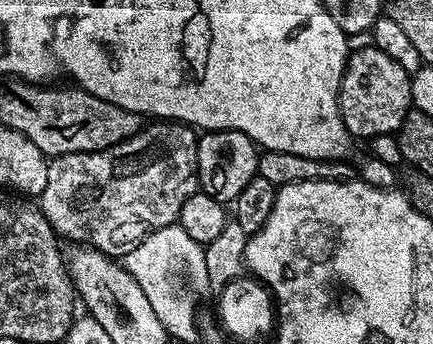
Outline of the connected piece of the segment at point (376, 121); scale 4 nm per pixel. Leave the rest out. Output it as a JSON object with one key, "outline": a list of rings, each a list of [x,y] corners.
{"outline":[[[366,43],[363,49],[358,49],[355,53],[353,50],[346,58],[346,70],[342,76],[342,85],[338,89],[338,105],[342,109],[344,127],[348,127],[355,139],[369,139],[385,133],[397,134],[406,114],[412,108],[410,79],[411,74],[406,73],[400,63],[395,63],[390,56],[384,55],[384,51],[377,49],[374,44]]]}

